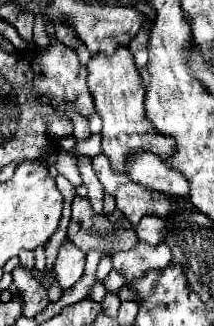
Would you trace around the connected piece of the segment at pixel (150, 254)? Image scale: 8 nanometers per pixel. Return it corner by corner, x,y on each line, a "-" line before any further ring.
138,241
134,249
112,255
114,269
120,271
128,283
142,277
148,269
168,267
170,259
172,259
170,247
164,241
160,241
158,245
148,245
146,241

